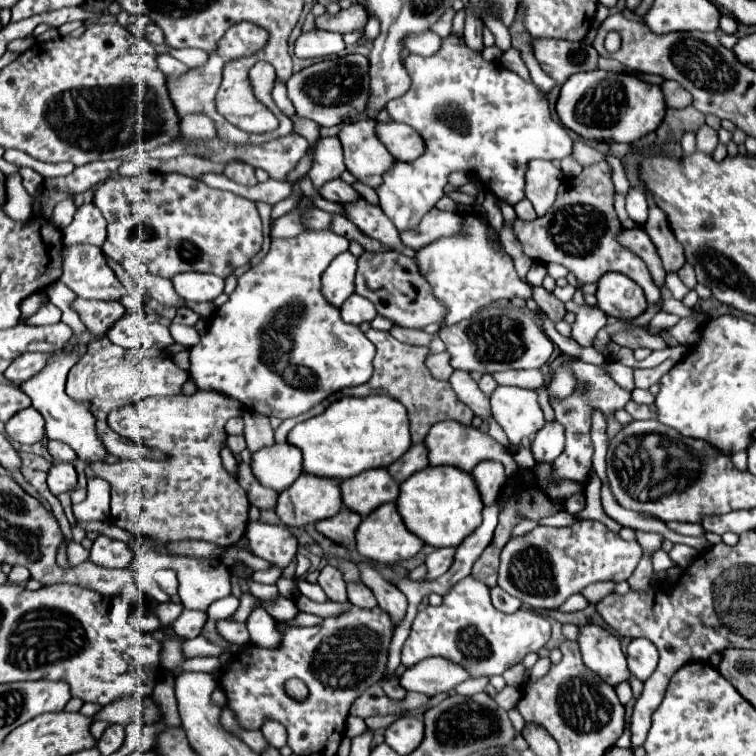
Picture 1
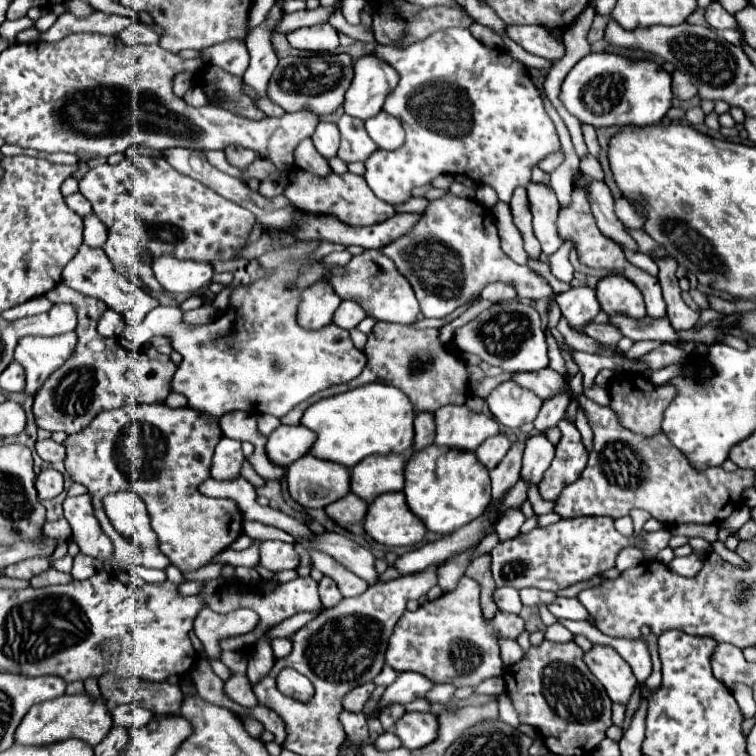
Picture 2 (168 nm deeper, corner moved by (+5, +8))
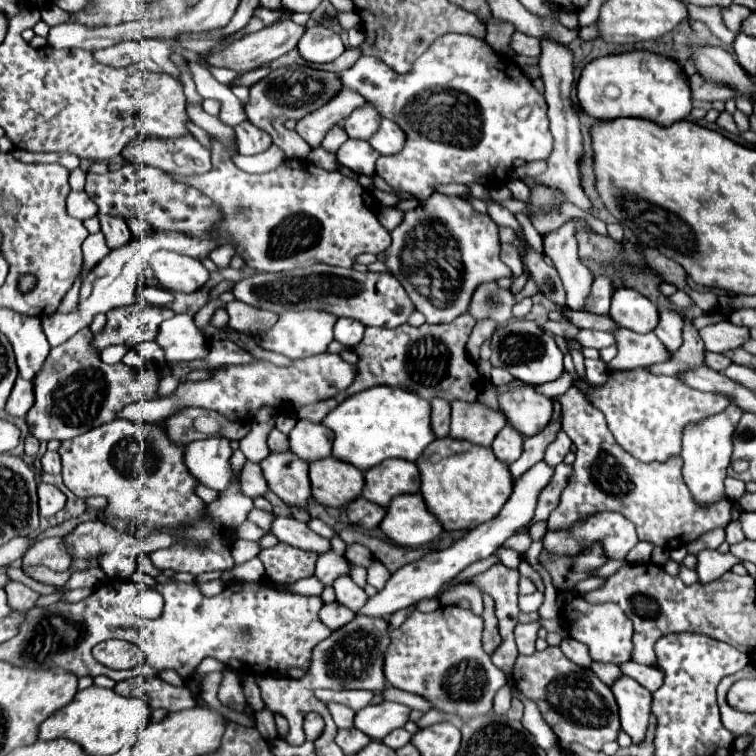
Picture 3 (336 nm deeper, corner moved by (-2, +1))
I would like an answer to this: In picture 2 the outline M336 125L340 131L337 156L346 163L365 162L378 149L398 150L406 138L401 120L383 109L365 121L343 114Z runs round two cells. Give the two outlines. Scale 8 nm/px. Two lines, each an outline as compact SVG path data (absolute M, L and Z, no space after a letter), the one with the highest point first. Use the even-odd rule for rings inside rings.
M383 109L377 116L365 120L364 126L378 149L383 151L398 150L405 142L406 133L401 120Z
M343 114L336 125L340 131L340 146L337 156L343 162L365 162L366 158L378 150L378 146L365 130L363 120Z

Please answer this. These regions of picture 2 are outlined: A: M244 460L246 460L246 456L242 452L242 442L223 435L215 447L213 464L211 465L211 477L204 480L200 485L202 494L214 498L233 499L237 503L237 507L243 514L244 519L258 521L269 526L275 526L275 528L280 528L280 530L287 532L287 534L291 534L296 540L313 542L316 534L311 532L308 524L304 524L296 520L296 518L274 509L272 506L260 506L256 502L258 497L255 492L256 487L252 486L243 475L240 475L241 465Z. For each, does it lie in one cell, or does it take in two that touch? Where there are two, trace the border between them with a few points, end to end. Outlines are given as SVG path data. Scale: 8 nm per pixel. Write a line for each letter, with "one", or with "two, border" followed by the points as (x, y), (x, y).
A: two, border (239, 475), (237, 474), (228, 479), (211, 477)

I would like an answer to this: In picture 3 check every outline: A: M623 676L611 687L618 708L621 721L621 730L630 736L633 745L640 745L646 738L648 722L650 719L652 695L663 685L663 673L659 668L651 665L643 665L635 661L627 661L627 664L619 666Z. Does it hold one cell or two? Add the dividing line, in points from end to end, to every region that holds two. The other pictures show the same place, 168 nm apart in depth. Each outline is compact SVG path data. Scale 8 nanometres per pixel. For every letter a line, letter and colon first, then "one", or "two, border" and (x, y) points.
A: two, border (623, 676), (631, 677), (653, 693)

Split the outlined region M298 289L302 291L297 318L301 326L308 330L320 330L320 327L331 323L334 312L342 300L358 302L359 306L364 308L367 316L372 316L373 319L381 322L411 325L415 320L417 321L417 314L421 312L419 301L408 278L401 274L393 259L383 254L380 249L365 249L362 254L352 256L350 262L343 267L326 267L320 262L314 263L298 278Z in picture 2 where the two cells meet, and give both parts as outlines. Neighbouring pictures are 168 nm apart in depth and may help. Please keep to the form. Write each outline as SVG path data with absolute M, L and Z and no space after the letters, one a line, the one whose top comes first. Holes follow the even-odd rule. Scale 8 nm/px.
M365 249L362 254L352 256L350 262L343 267L326 267L320 262L314 263L298 278L298 289L303 291L323 277L331 282L341 300L358 302L367 316L378 321L411 325L417 321L417 314L421 312L408 278L401 274L393 259L383 254L380 249Z
M326 277L320 278L301 291L297 313L301 326L308 330L320 330L333 321L333 316L342 300Z

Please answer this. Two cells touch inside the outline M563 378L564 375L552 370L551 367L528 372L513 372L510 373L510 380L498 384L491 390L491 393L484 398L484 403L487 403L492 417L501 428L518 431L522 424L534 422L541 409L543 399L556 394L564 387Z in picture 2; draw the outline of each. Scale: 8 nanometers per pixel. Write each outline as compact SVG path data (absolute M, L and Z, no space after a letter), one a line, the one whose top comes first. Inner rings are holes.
M551 367L541 368L541 370L528 372L510 373L510 380L516 382L518 386L526 388L536 394L539 398L549 398L564 387L564 375L552 370Z
M513 380L498 384L484 398L484 403L501 428L518 431L522 424L534 422L543 399L533 392L518 386Z

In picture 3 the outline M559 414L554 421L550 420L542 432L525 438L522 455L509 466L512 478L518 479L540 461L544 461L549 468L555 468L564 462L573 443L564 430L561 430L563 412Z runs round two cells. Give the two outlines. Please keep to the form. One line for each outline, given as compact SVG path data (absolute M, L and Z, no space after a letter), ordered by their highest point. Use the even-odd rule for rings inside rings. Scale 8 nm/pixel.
M563 412L559 414L554 421L550 420L550 423L542 432L533 437L525 438L522 455L509 466L512 478L518 479L523 473L529 471L531 467L543 461L548 444L554 441L561 433Z
M561 430L559 436L554 441L551 441L545 449L543 457L545 465L549 465L549 468L555 468L558 464L563 463L572 444L570 437L564 433L564 430Z

